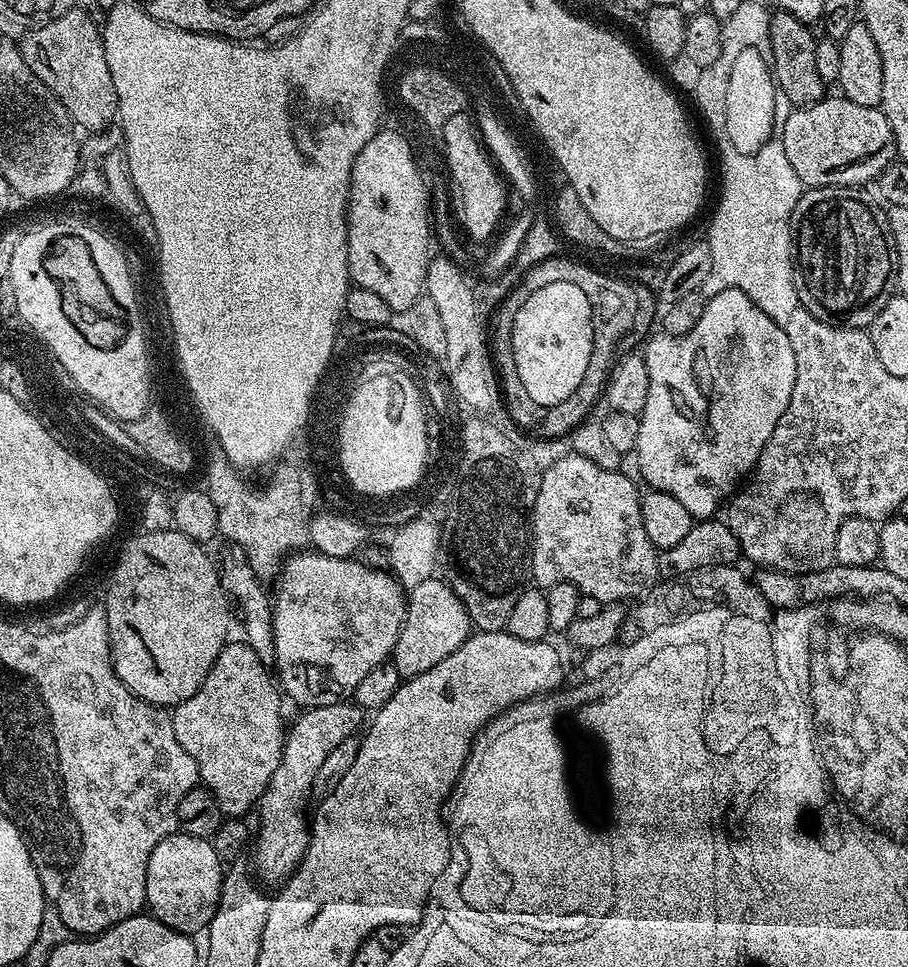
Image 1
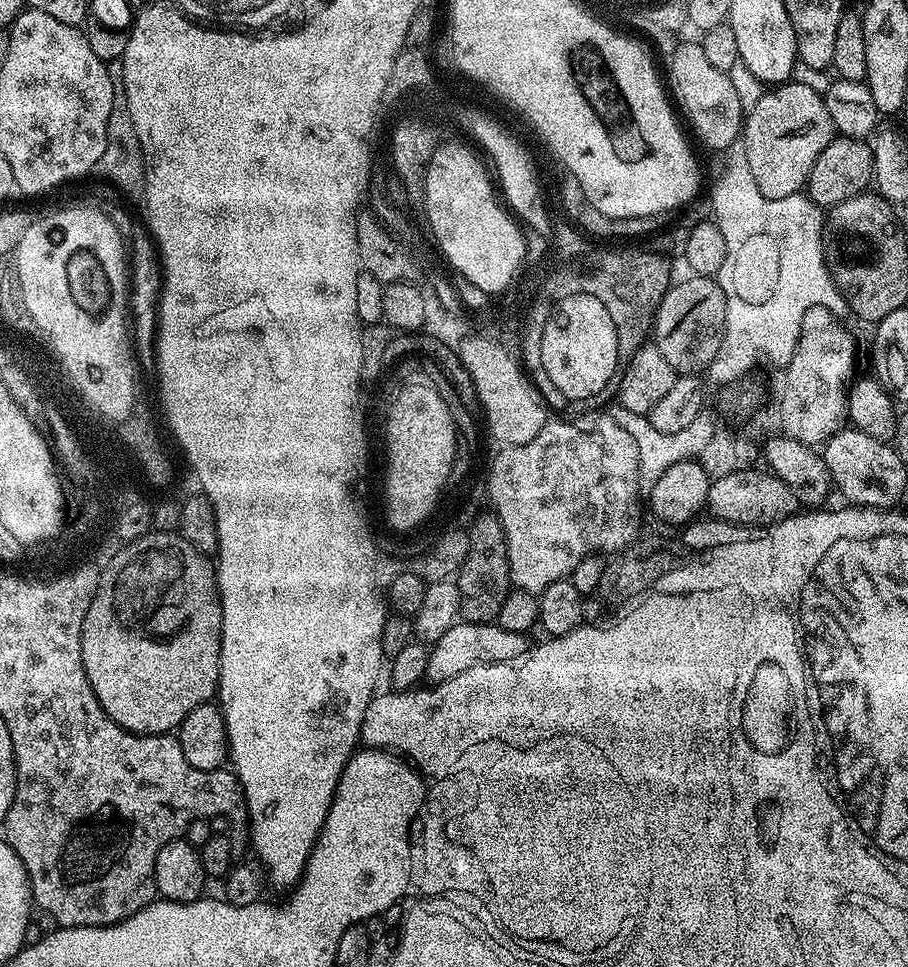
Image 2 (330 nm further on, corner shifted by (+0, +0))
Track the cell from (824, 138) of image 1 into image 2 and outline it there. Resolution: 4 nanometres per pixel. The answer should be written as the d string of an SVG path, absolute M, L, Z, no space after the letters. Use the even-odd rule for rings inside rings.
M791 80L761 93L756 106L745 115L742 154L762 196L777 201L797 195L807 185L818 154L829 145L835 132L824 97L817 89Z

